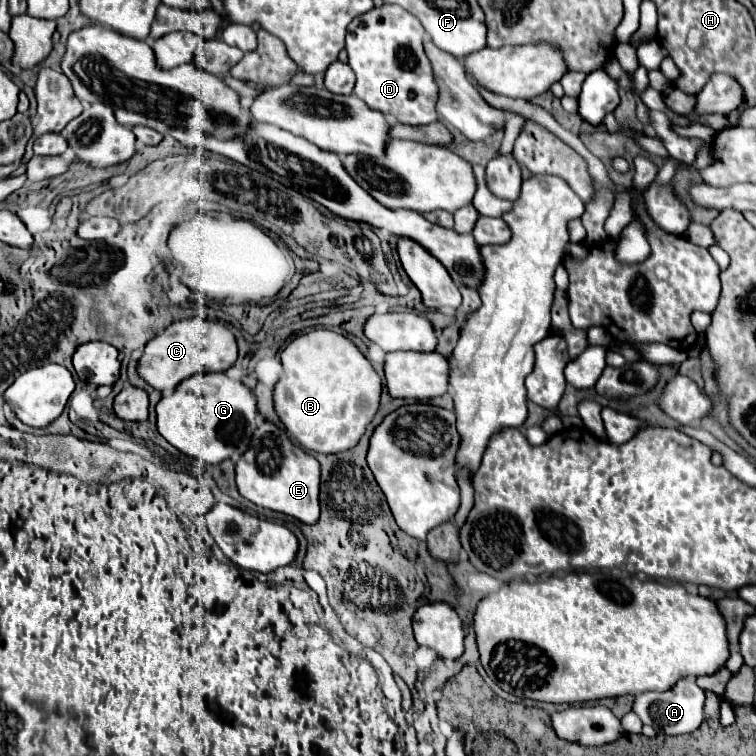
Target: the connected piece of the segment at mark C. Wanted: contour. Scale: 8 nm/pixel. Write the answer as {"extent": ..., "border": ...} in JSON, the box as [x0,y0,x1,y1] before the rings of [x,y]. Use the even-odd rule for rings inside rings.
{"extent":[137,316,237,392],"border":[[[201,316],[187,318],[167,326],[161,334],[151,338],[137,362],[139,376],[159,392],[173,392],[191,374],[225,372],[237,360],[235,336],[219,322],[207,322]]]}

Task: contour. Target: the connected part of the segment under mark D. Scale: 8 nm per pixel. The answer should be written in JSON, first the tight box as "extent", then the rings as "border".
{"extent":[347,4,437,126],"border":[[[383,4],[357,16],[347,28],[349,66],[357,76],[355,94],[369,108],[395,118],[401,124],[425,126],[437,120],[437,88],[431,76],[431,62],[423,50],[425,30],[417,16],[395,6]]]}

